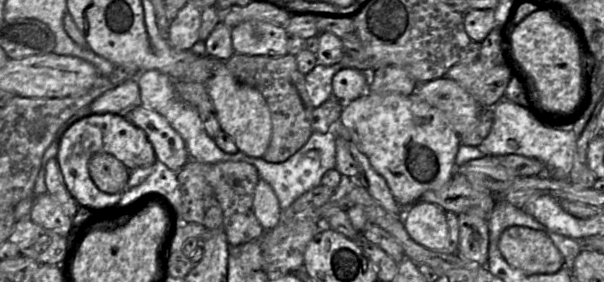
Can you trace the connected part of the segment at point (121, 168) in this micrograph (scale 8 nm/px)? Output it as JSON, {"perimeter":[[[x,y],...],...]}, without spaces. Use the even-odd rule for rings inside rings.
{"perimeter":[[[97,153],[88,163],[89,175],[96,187],[107,194],[124,192],[130,170],[115,157]]]}

